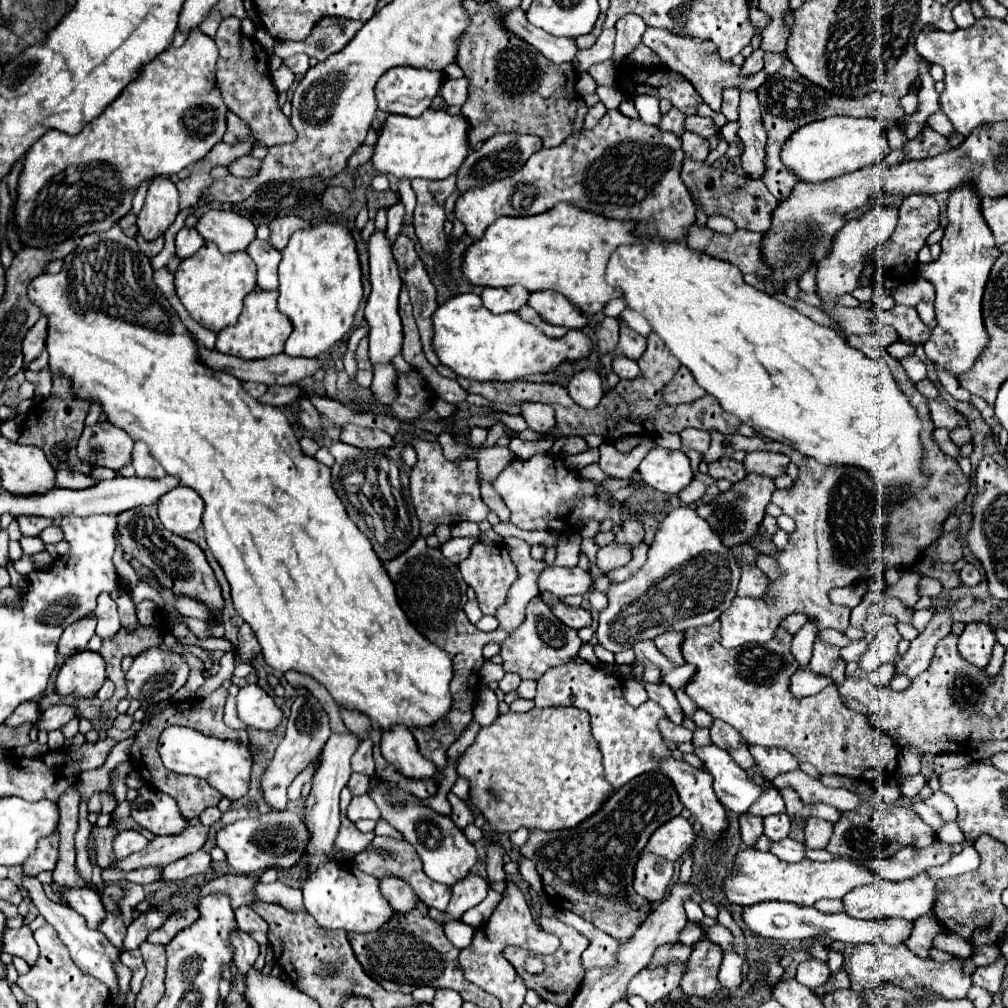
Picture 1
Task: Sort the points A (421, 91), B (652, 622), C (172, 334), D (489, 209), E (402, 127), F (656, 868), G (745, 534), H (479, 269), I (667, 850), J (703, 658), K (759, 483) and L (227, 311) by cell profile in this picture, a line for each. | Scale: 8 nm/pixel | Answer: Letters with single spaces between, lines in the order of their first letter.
A
B
C
D
E
F
G K
H
I
J
L

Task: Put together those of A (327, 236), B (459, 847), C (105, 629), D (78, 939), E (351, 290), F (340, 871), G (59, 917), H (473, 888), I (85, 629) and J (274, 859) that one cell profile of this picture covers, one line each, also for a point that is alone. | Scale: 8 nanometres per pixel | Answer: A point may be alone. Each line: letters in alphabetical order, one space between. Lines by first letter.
A E
B
C
D G
F
H
I
J

